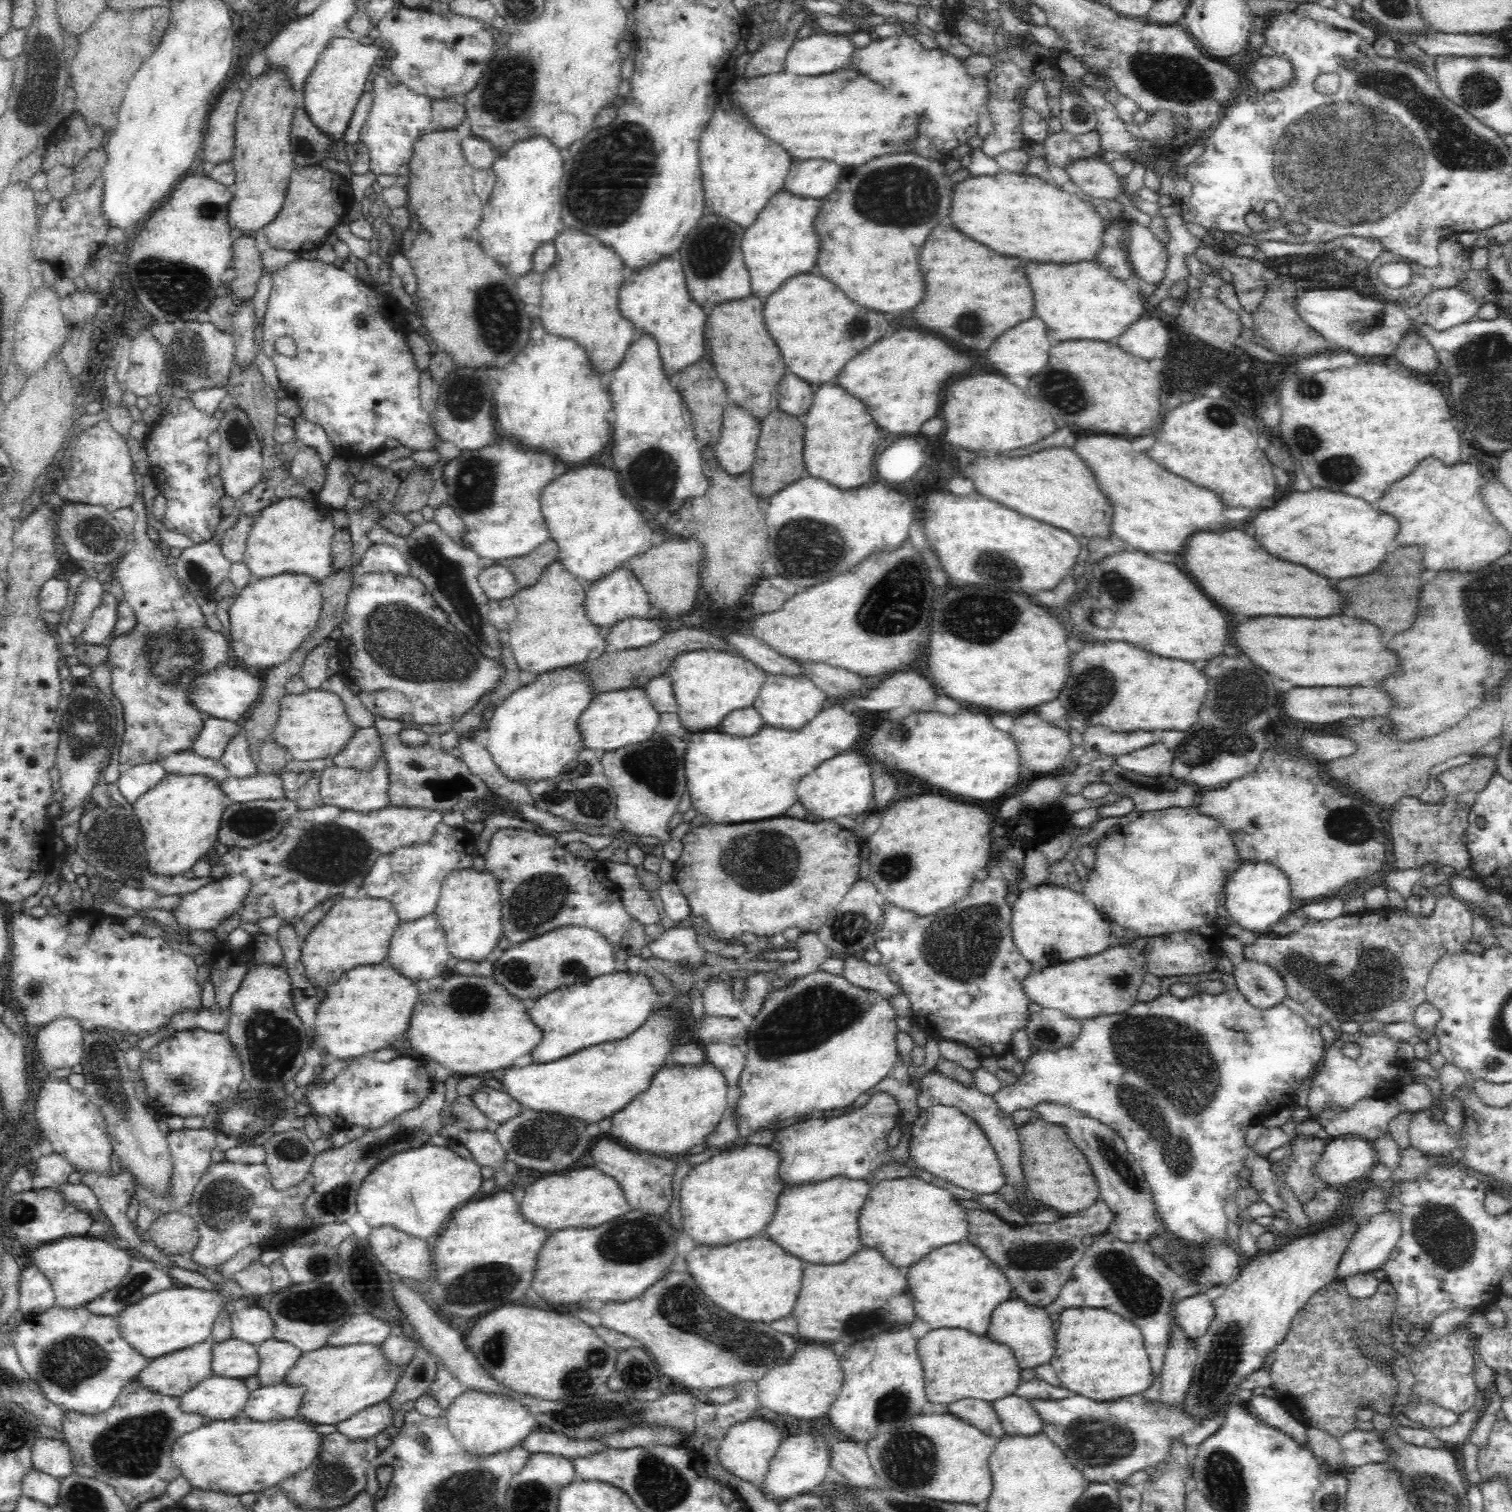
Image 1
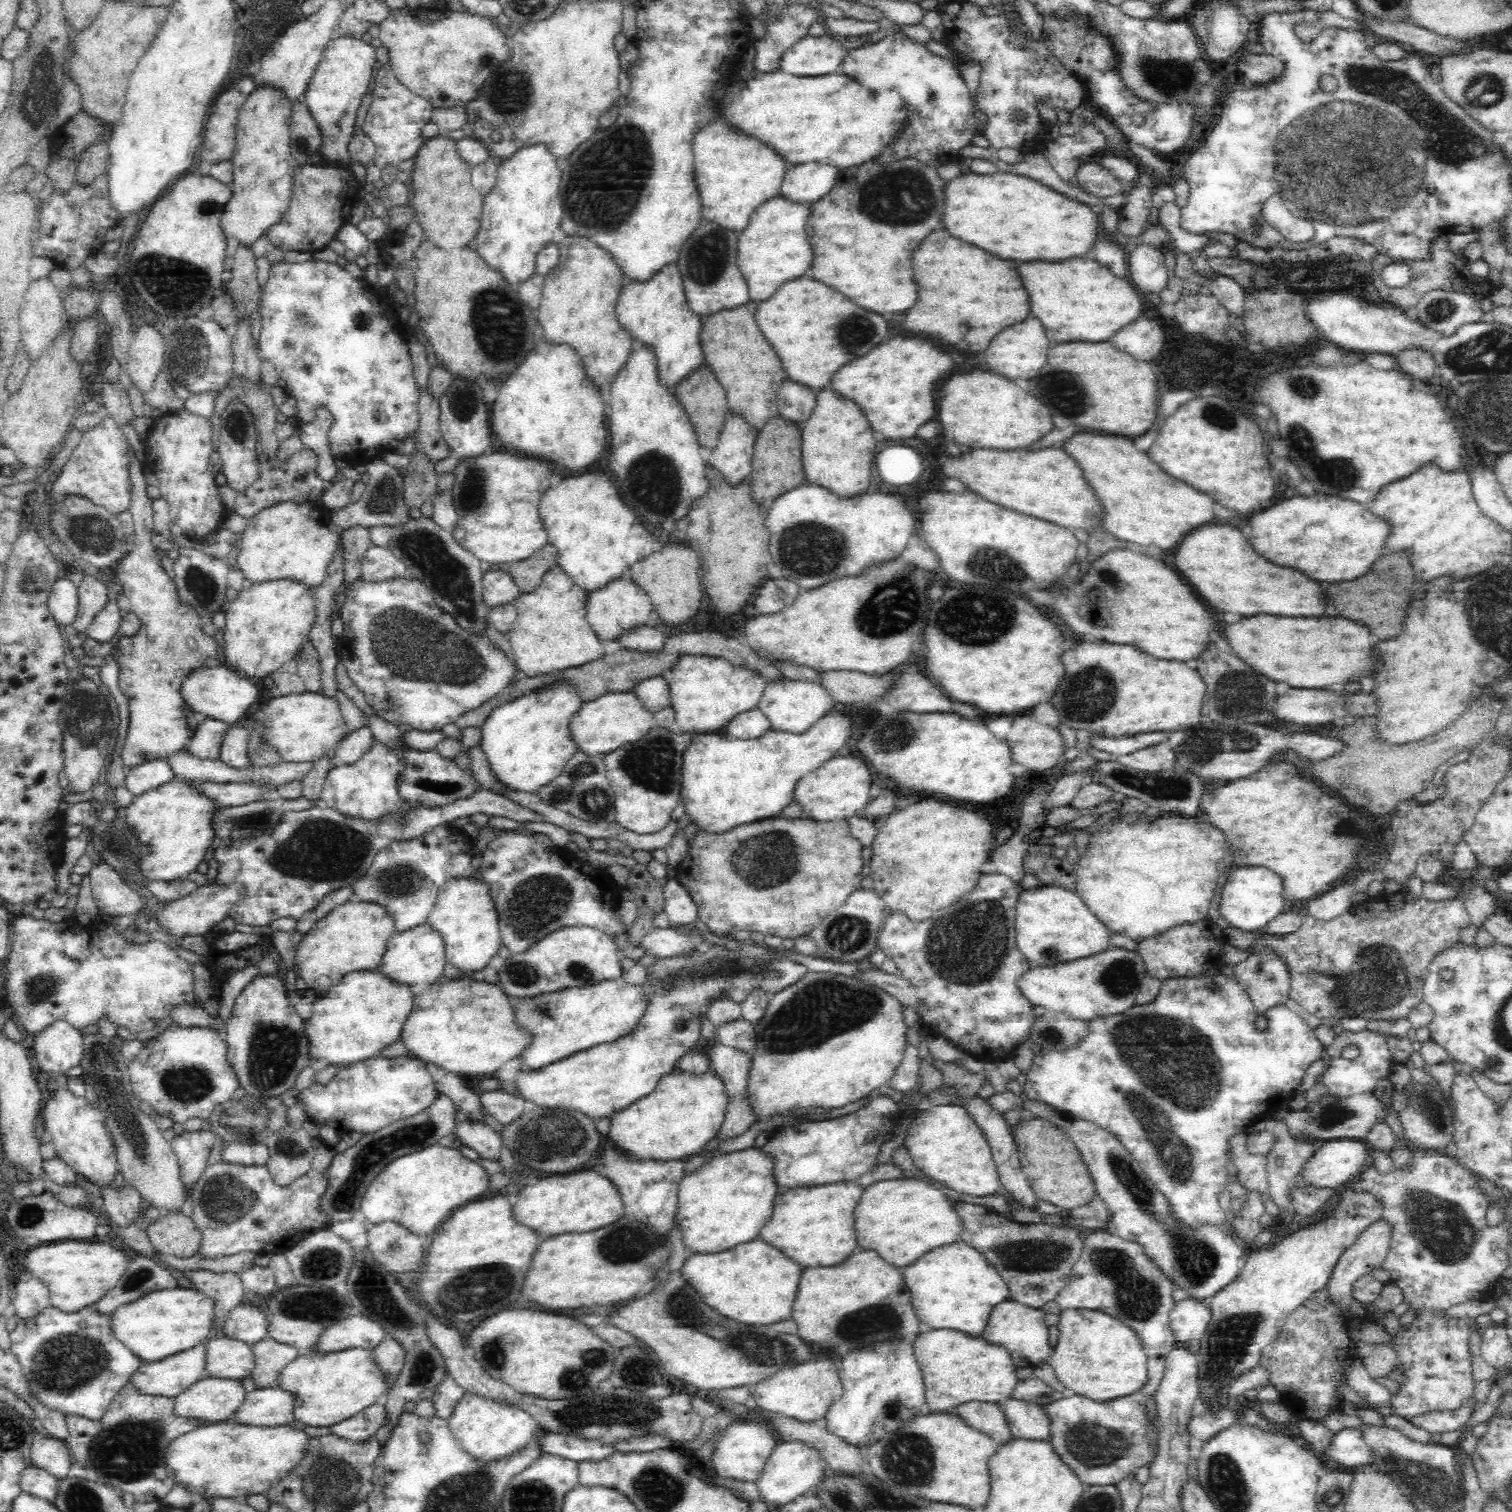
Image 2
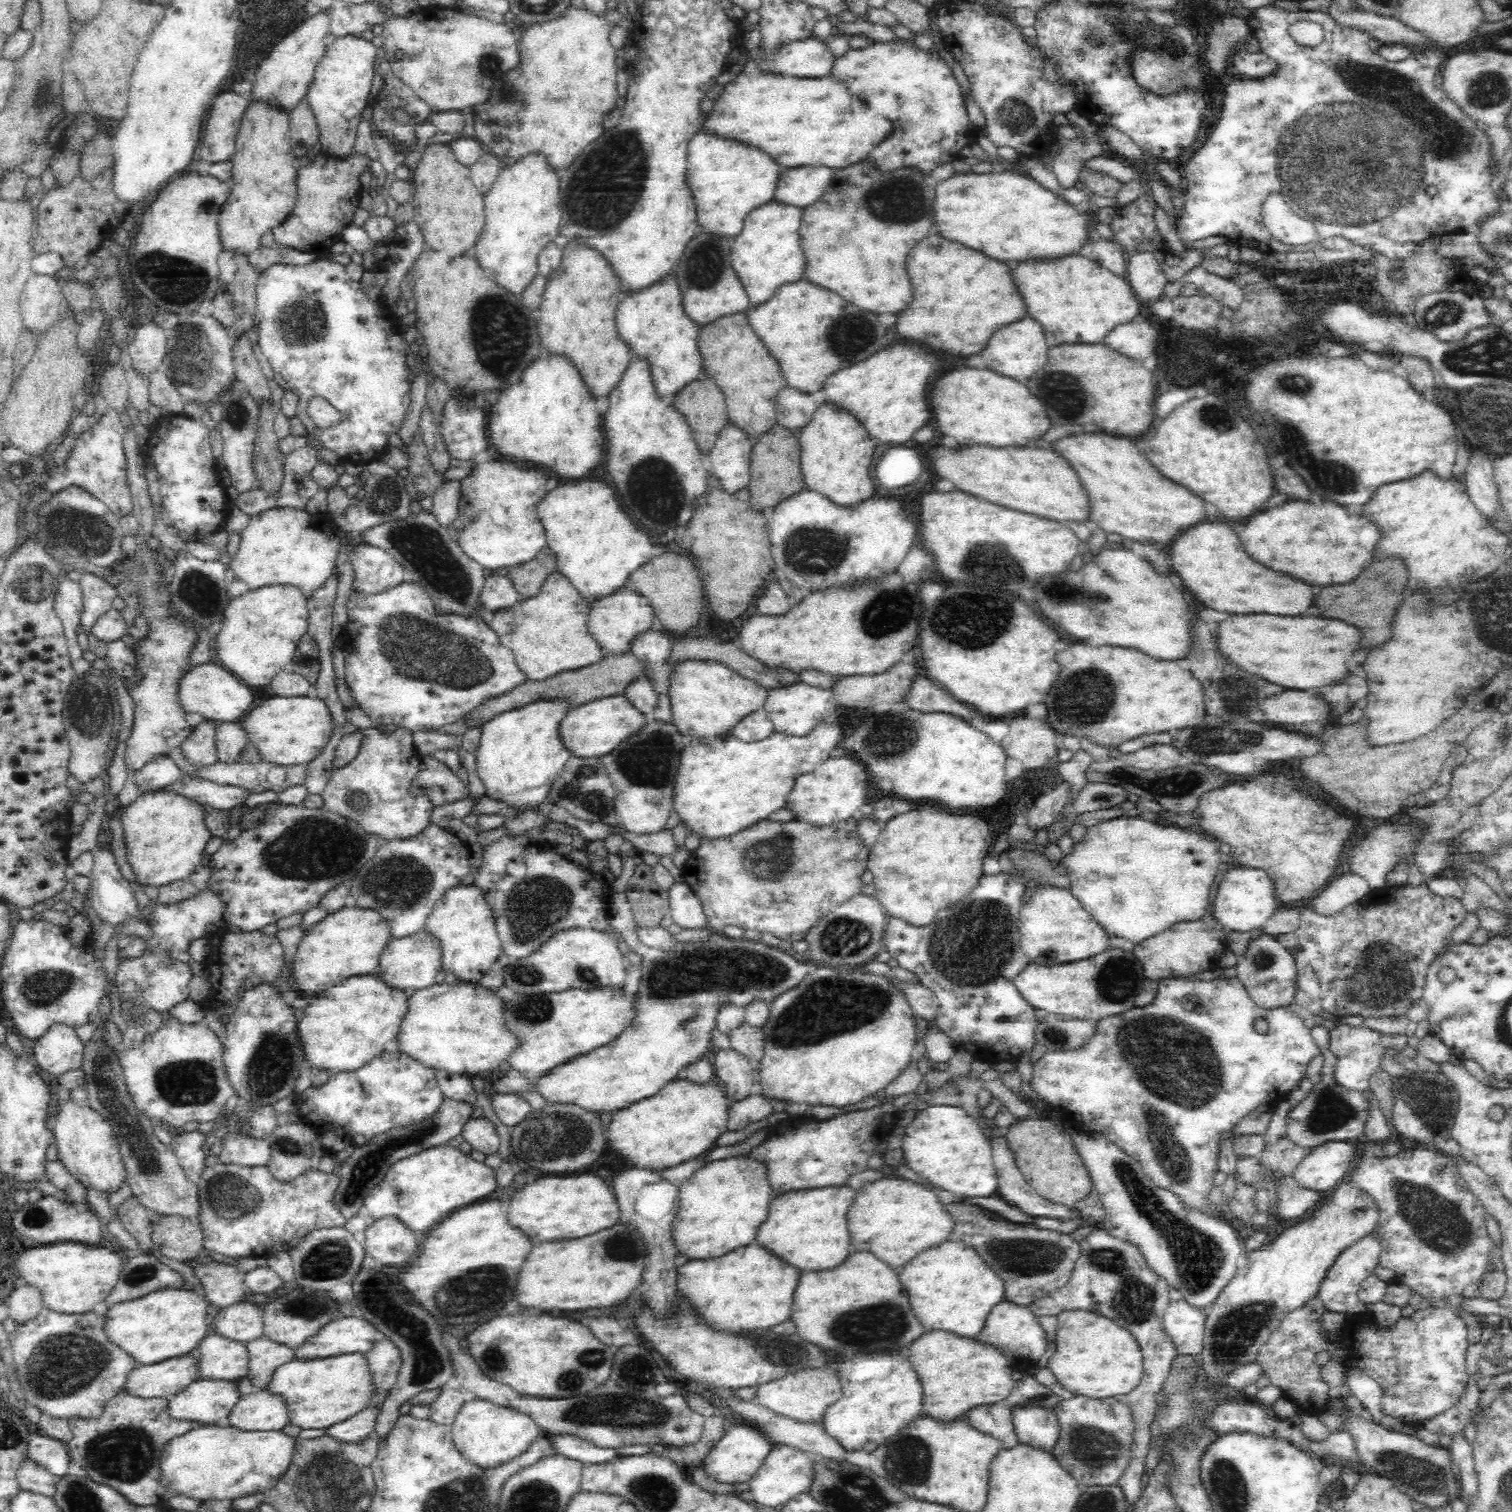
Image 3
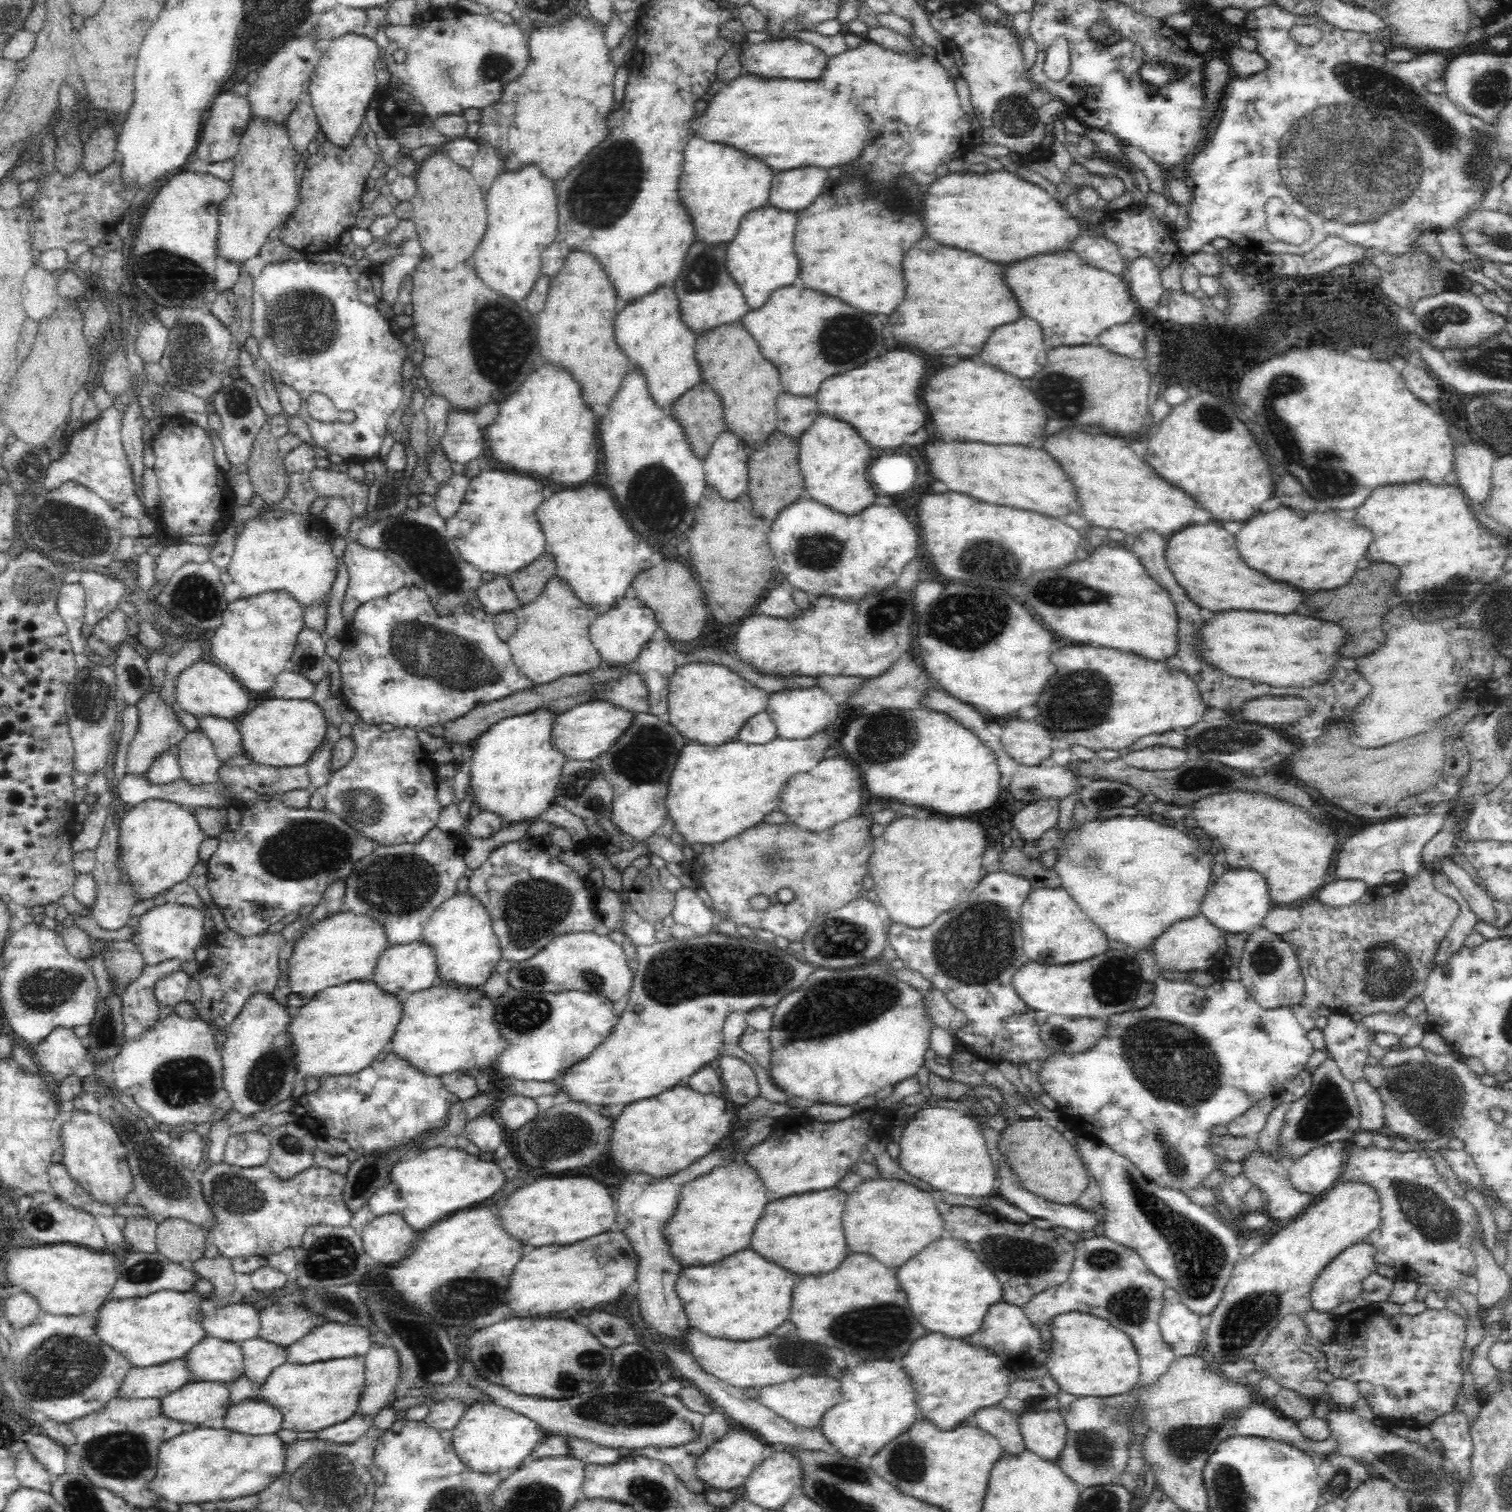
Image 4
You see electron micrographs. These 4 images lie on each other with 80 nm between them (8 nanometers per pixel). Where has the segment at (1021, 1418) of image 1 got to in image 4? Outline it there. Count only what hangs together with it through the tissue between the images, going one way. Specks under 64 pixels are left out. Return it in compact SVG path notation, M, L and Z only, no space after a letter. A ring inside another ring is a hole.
M1058 1410L1024 1414L1019 1418L1026 1448L1059 1466L1068 1441L1068 1428Z

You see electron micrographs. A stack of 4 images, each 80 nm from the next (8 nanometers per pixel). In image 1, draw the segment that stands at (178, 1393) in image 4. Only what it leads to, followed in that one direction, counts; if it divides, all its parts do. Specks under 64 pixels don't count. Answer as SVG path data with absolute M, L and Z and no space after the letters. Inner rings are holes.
M212 1375L201 1379L194 1388L180 1396L180 1411L188 1415L198 1414L204 1420L212 1422L229 1420L238 1414L242 1414L248 1402L249 1391L243 1379L224 1378Z

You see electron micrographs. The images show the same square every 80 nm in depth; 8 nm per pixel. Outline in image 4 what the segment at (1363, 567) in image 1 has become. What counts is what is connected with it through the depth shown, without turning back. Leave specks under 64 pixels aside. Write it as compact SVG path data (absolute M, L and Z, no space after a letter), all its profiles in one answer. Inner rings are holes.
M1278 508L1276 512L1268 512L1248 520L1236 534L1236 552L1240 560L1252 568L1254 572L1264 574L1274 582L1288 584L1300 592L1330 592L1336 590L1341 584L1348 582L1350 576L1357 571L1357 564L1363 559L1371 534L1367 528L1362 528L1352 522L1336 520L1336 512L1328 512L1326 516L1298 516L1290 508Z

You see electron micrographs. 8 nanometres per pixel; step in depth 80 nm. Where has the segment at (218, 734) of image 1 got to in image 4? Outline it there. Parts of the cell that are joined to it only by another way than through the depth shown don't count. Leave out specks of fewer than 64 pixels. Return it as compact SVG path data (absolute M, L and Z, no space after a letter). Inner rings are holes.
M199 730L188 733L178 744L177 761L181 770L181 779L192 786L208 786L220 782L220 768L225 762L221 761L214 752L209 738Z

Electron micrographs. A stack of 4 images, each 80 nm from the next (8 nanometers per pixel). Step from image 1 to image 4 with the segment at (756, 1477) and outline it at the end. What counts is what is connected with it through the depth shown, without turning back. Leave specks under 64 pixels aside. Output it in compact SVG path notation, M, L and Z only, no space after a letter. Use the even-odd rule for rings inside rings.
M734 1432L718 1440L704 1451L704 1454L694 1462L694 1474L698 1480L702 1480L708 1488L715 1490L734 1490L742 1487L747 1476L754 1472L763 1461L763 1452L769 1446L756 1438L752 1433Z

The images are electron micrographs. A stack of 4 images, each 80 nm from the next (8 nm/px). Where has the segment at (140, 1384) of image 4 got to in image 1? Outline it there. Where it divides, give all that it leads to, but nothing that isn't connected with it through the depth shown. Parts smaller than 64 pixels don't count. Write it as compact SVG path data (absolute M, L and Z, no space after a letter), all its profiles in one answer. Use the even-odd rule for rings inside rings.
M210 1335L206 1340L190 1346L190 1348L184 1348L184 1350L178 1350L172 1352L172 1354L160 1356L160 1358L147 1359L146 1366L137 1372L134 1380L156 1394L180 1397L182 1394L189 1392L191 1388L194 1388L201 1379L213 1375L211 1371L212 1343L212 1335Z

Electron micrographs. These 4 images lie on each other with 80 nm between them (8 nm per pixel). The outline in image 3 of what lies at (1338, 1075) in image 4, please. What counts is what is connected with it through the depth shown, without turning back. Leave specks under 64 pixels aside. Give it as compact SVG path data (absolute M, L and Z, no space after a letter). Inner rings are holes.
M1323 1025L1310 1029L1313 1041L1324 1056L1324 1064L1319 1078L1313 1083L1312 1090L1288 1112L1285 1118L1285 1134L1292 1144L1299 1148L1314 1148L1328 1141L1348 1141L1363 1136L1364 1121L1367 1115L1367 1102L1359 1090L1344 1087L1336 1081L1334 1072L1337 1057L1330 1051L1328 1031Z

